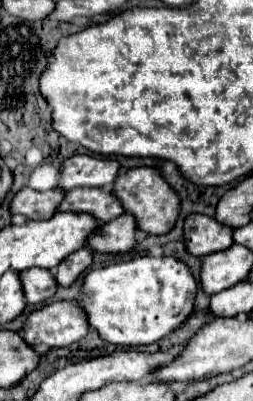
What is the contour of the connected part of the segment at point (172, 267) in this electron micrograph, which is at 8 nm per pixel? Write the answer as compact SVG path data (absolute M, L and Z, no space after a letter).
M138 257L102 269L92 269L82 287L82 303L100 337L122 347L150 345L178 329L194 313L196 277L176 257Z

